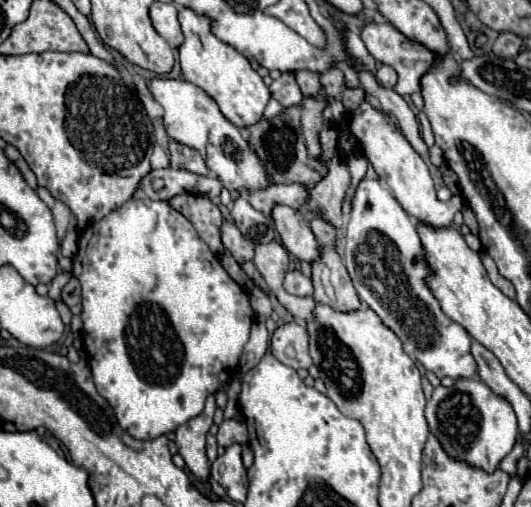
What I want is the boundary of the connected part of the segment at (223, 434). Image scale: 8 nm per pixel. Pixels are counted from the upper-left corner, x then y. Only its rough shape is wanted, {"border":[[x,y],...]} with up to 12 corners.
{"border":[[224,419],[218,427],[218,445],[246,443],[248,431],[242,421]]}

